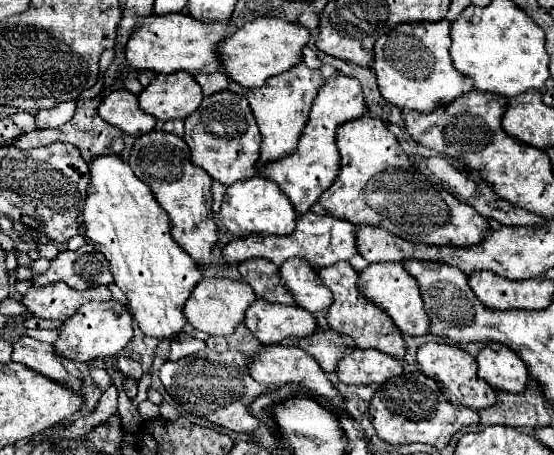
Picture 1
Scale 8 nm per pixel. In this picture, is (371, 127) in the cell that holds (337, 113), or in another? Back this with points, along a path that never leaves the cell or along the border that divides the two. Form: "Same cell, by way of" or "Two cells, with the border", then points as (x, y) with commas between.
Two cells, with the border (323, 194), (332, 186), (340, 171), (340, 151), (336, 144), (338, 128), (350, 120), (361, 118), (367, 114)

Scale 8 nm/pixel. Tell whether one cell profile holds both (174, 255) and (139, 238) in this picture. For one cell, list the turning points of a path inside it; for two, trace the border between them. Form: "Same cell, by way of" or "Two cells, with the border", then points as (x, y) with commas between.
Same cell, by way of (172, 250)

